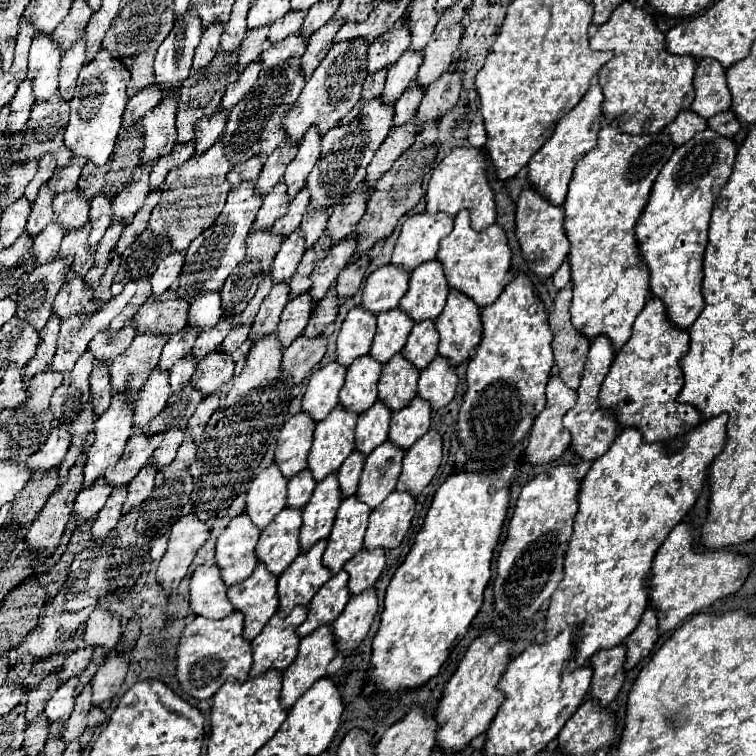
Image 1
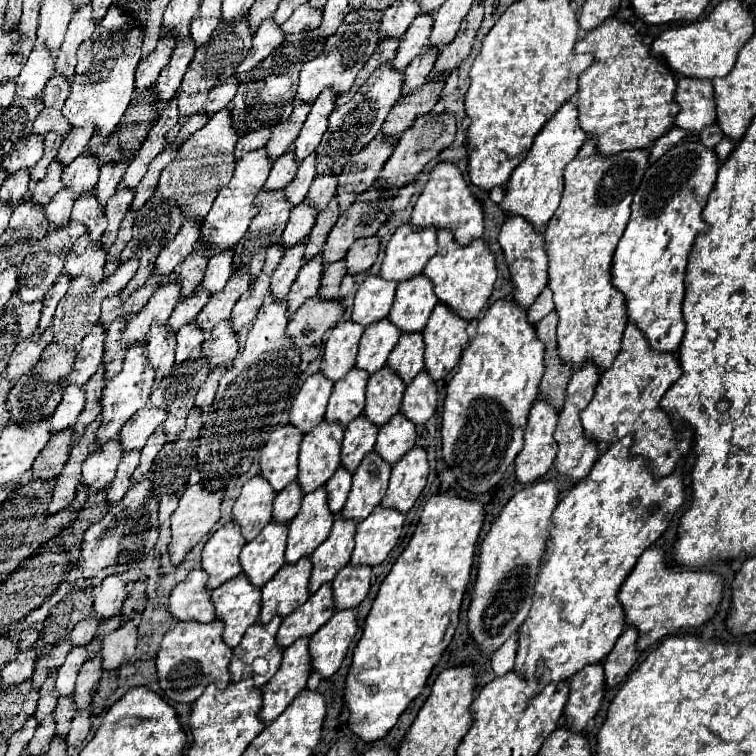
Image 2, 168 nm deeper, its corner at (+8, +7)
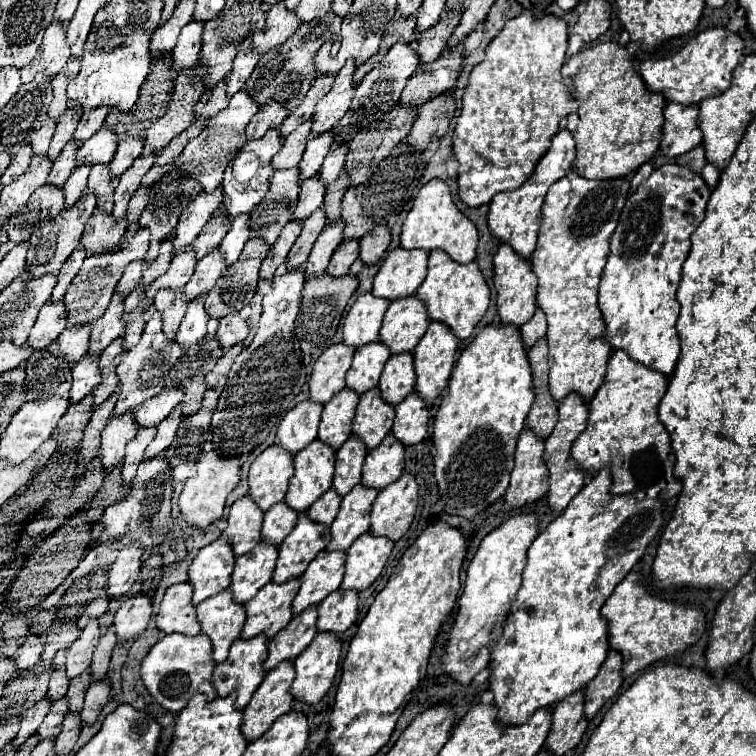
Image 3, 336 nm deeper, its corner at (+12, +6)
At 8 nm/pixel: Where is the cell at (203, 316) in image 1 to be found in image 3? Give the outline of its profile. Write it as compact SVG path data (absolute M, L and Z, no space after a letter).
M242 214L240 218L234 218L230 232L226 234L226 238L220 244L220 250L226 252L228 266L238 260L248 238L250 238L250 214Z

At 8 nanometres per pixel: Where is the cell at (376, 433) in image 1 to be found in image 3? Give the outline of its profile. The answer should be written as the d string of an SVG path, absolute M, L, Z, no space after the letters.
M348 438L336 452L336 472L332 488L338 496L346 496L362 478L362 464L366 458L366 446L356 438Z

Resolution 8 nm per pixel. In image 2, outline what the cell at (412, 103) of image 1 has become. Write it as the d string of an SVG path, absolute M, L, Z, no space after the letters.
M426 49L422 51L422 55L418 55L406 69L404 69L404 81L402 81L402 95L408 95L412 93L414 89L420 89L430 71L432 71L432 65L436 61L438 53L432 53L432 49Z

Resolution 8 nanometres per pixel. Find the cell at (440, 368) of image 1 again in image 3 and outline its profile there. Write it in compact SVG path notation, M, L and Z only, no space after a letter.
M414 392L396 406L392 434L404 446L414 446L424 440L426 430L428 430L428 408Z

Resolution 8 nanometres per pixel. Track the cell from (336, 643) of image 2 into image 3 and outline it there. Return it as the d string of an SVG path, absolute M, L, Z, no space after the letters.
M316 634L308 650L294 660L296 678L290 686L290 694L306 704L320 702L338 672L340 648L340 640L334 634Z

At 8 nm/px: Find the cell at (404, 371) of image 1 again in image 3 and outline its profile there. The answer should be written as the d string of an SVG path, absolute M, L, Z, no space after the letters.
M372 388L368 394L360 396L360 404L352 422L352 434L360 438L368 450L374 450L392 430L392 422L394 408L382 400L378 388Z

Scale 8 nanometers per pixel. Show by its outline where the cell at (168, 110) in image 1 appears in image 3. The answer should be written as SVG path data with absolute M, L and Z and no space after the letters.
M190 20L182 28L178 44L172 50L172 60L176 70L182 70L184 66L192 66L198 60L202 48L202 30L204 30L204 22L198 20Z

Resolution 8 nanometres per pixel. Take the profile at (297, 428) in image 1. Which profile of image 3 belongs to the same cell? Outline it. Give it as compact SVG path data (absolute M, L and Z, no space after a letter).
M274 444L252 462L248 472L248 496L258 504L262 512L266 512L270 506L284 500L292 474L292 456Z

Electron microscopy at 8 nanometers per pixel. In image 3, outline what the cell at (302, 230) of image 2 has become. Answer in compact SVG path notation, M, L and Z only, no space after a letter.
M312 176L312 178L304 180L300 198L298 198L298 206L294 210L294 218L302 220L302 218L308 218L308 214L312 214L314 210L318 210L324 202L324 192L326 192L326 188L320 182L320 176Z

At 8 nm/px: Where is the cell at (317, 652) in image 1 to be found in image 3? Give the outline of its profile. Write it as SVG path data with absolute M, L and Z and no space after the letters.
M282 662L274 670L264 676L264 682L254 692L252 700L244 708L242 734L246 742L258 740L276 718L290 712L294 702L292 694L288 694L288 686L294 680L292 662Z

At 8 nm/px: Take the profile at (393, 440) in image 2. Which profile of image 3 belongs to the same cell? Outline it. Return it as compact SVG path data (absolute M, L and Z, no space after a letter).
M388 434L376 450L368 452L362 470L362 484L366 488L382 490L388 484L396 482L402 476L402 472L404 472L404 446L400 446L400 442L396 442L396 438Z

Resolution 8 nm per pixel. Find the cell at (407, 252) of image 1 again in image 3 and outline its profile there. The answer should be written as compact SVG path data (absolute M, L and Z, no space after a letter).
M392 250L374 276L372 294L390 302L416 294L426 278L426 262L426 250Z

